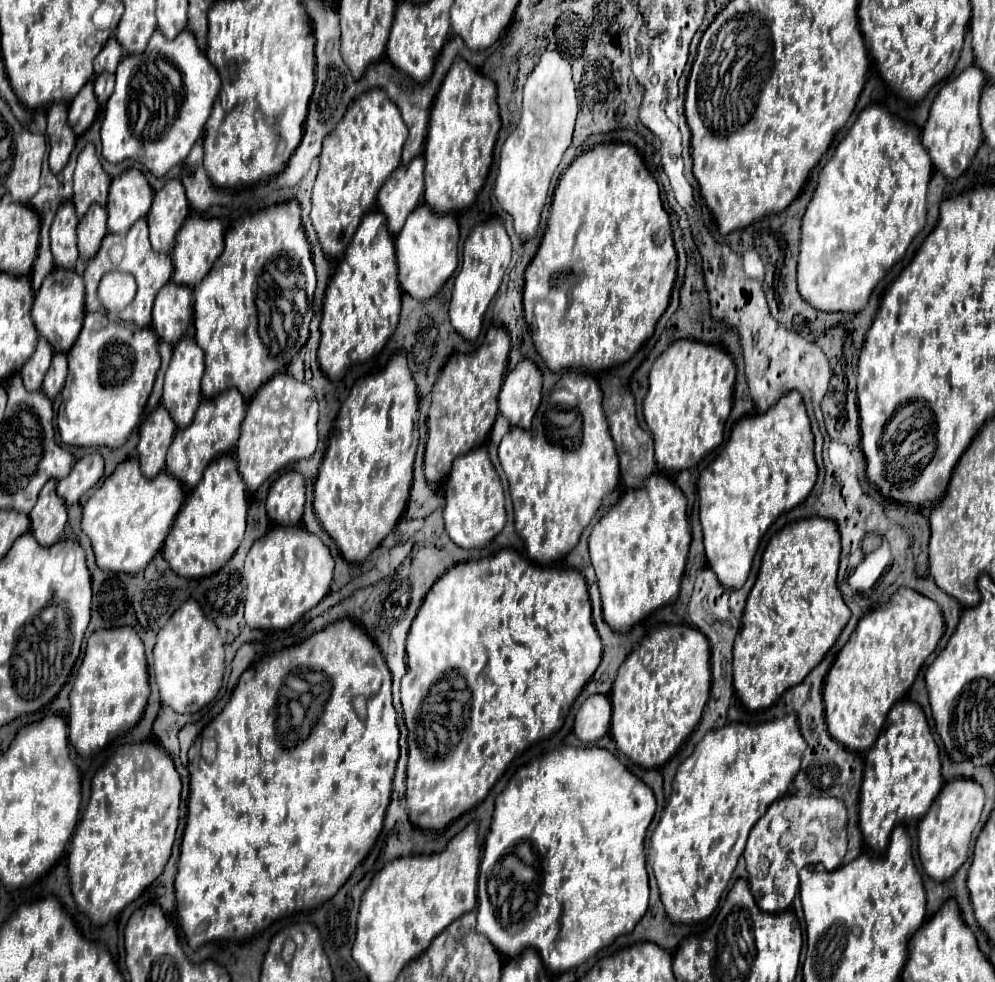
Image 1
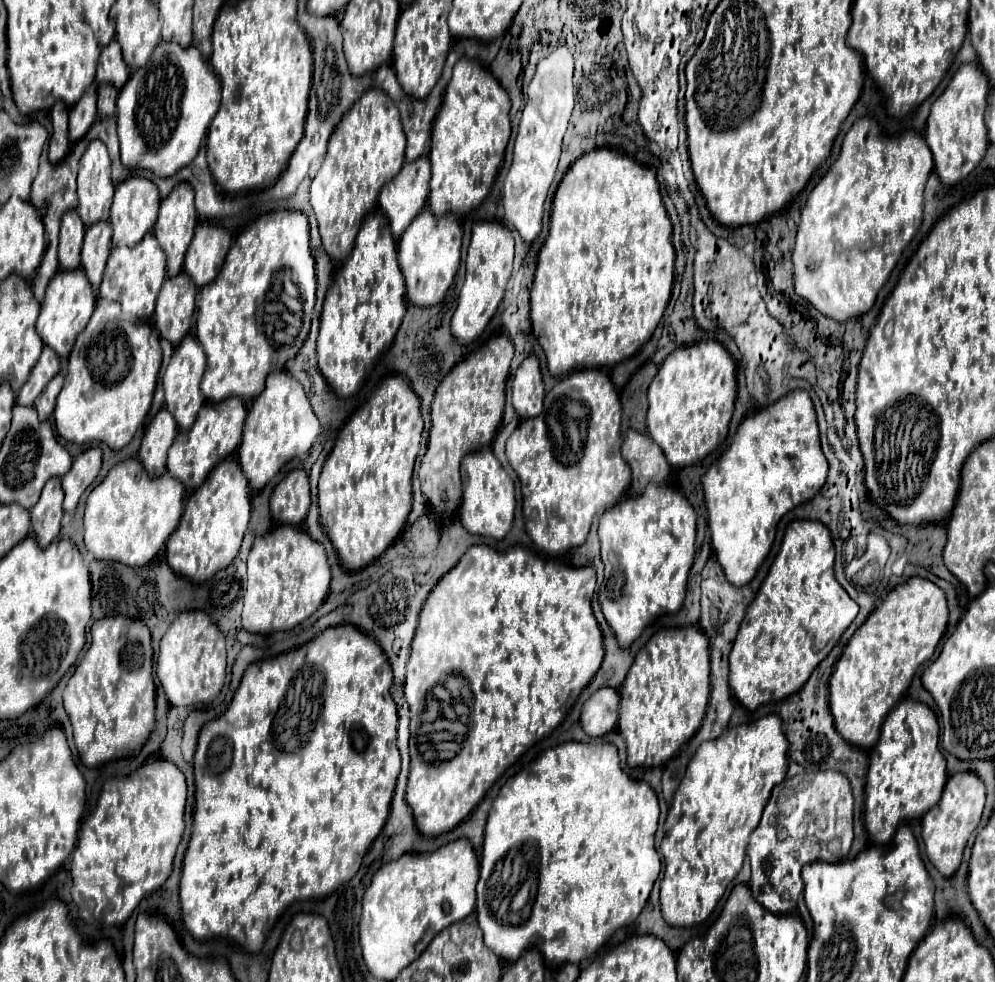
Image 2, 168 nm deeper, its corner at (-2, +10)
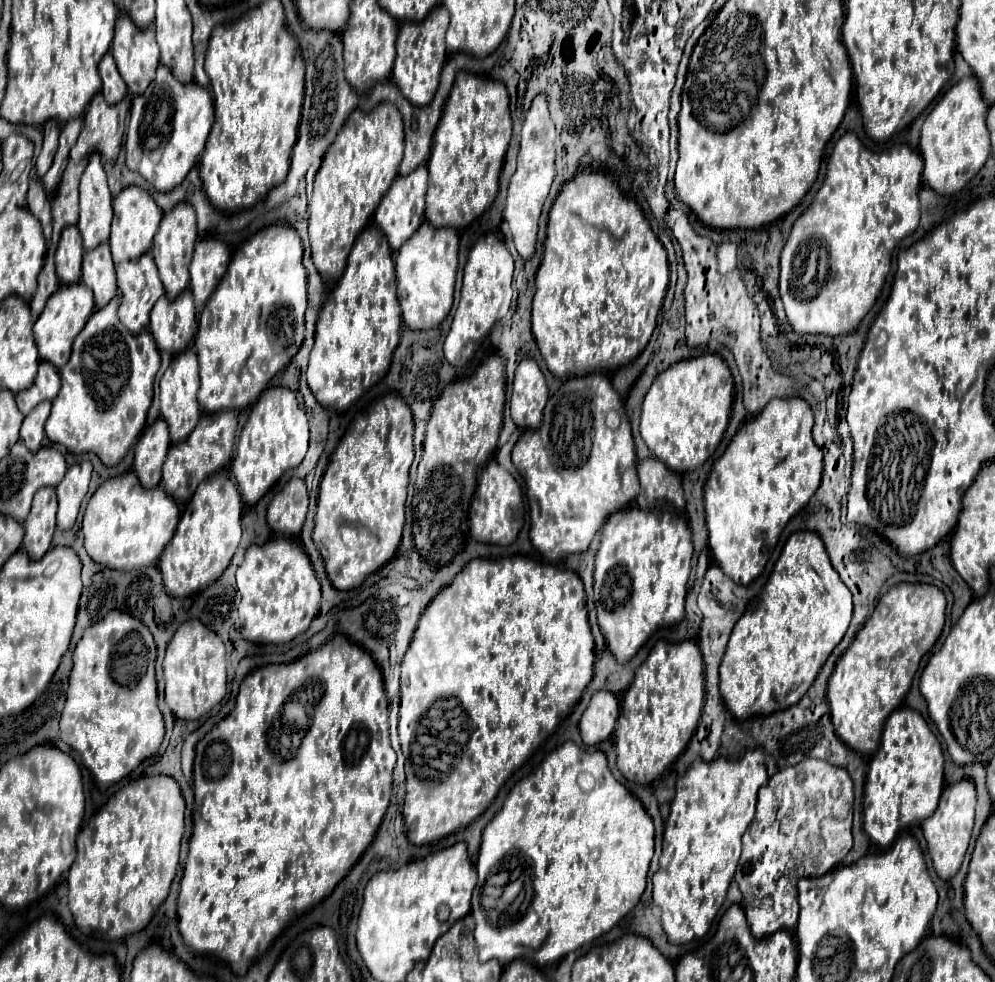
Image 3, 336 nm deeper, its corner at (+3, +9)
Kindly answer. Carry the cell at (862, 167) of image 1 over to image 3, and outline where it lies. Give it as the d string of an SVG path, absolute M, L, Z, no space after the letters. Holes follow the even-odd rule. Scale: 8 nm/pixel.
M853 132L841 136L827 162L823 186L809 208L795 220L781 252L781 298L787 318L799 334L849 334L871 310L891 268L893 248L919 224L919 198L923 158L919 150L901 144L885 154L867 152Z

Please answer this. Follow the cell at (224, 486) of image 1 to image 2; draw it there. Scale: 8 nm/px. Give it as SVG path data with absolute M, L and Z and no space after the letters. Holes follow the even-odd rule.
M224 459L212 469L212 475L192 493L192 497L186 501L184 515L180 519L180 525L170 535L166 543L166 561L172 567L172 571L180 577L188 577L190 581L202 583L210 577L214 577L220 569L226 569L234 557L240 551L246 527L250 519L250 495L248 495L248 481L244 479L244 473L240 471L240 465L234 459Z

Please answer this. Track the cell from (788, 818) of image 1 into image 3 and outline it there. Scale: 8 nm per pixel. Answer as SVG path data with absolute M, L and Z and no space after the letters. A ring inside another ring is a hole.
M805 760L791 768L773 774L759 790L759 802L753 822L743 834L743 852L735 872L735 880L743 894L743 910L753 936L761 938L779 928L791 930L797 924L799 902L797 882L805 876L823 876L831 872L851 850L851 820L853 820L853 782L847 770L831 766L823 760Z

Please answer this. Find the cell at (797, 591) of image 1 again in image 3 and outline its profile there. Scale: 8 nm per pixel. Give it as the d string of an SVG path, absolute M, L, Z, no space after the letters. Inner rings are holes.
M809 530L795 532L787 540L779 560L775 562L763 592L759 594L759 598L751 600L747 612L739 618L731 632L731 640L719 668L719 692L727 708L743 720L749 716L767 714L793 706L809 690L827 656L841 642L843 634L849 628L851 614L851 592L847 590L847 586L843 586L839 574L833 570L821 536Z

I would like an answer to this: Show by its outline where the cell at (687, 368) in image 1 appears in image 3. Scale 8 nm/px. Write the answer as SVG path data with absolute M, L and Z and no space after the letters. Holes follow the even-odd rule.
M703 354L697 358L671 364L665 372L657 374L641 406L641 436L653 456L663 460L673 472L699 468L719 446L731 414L733 402L733 376L727 362L719 354Z

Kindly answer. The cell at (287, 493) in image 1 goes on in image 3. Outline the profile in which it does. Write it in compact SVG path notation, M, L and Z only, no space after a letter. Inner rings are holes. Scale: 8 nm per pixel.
M291 478L281 492L275 494L267 508L267 522L277 534L299 534L307 516L309 496L301 478Z

